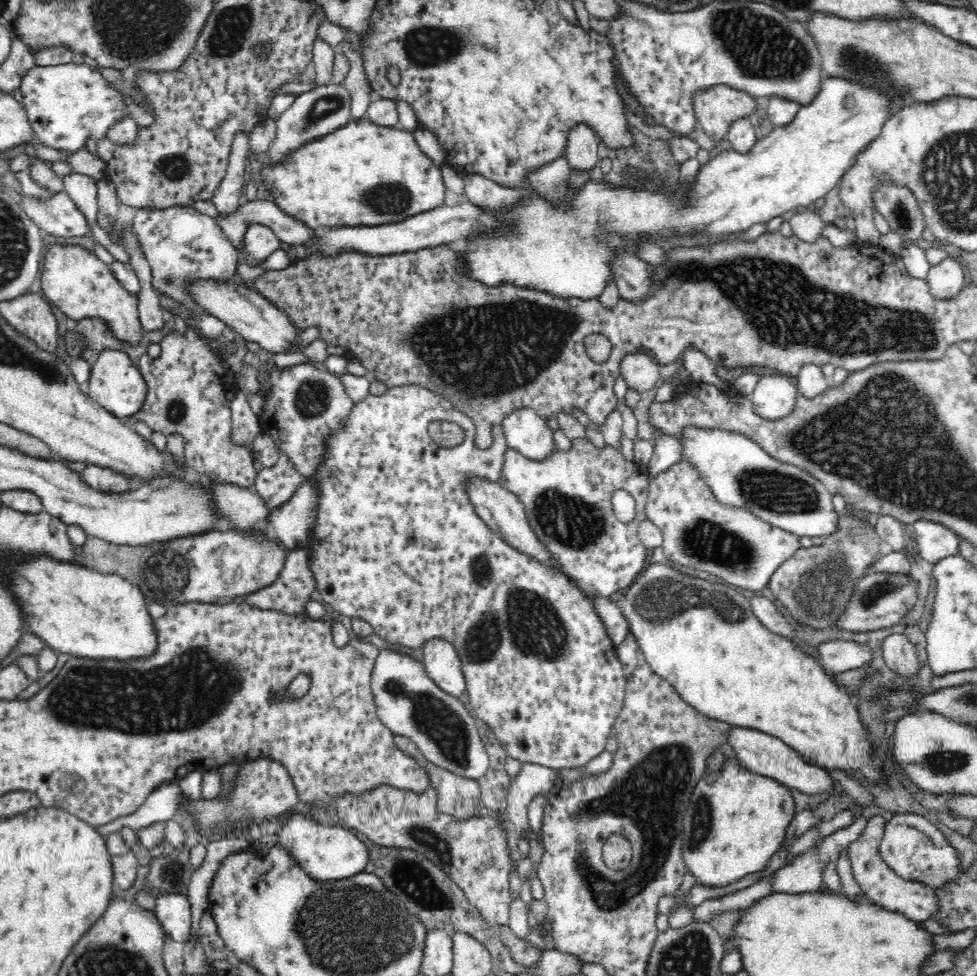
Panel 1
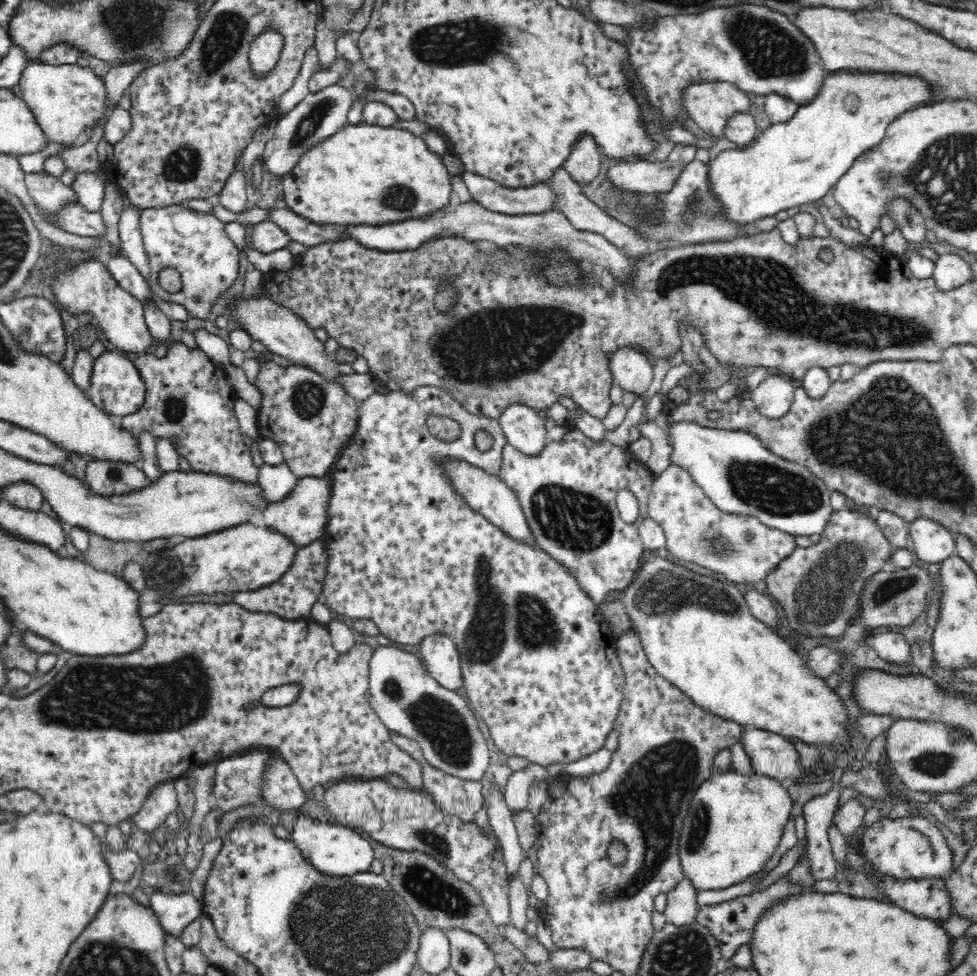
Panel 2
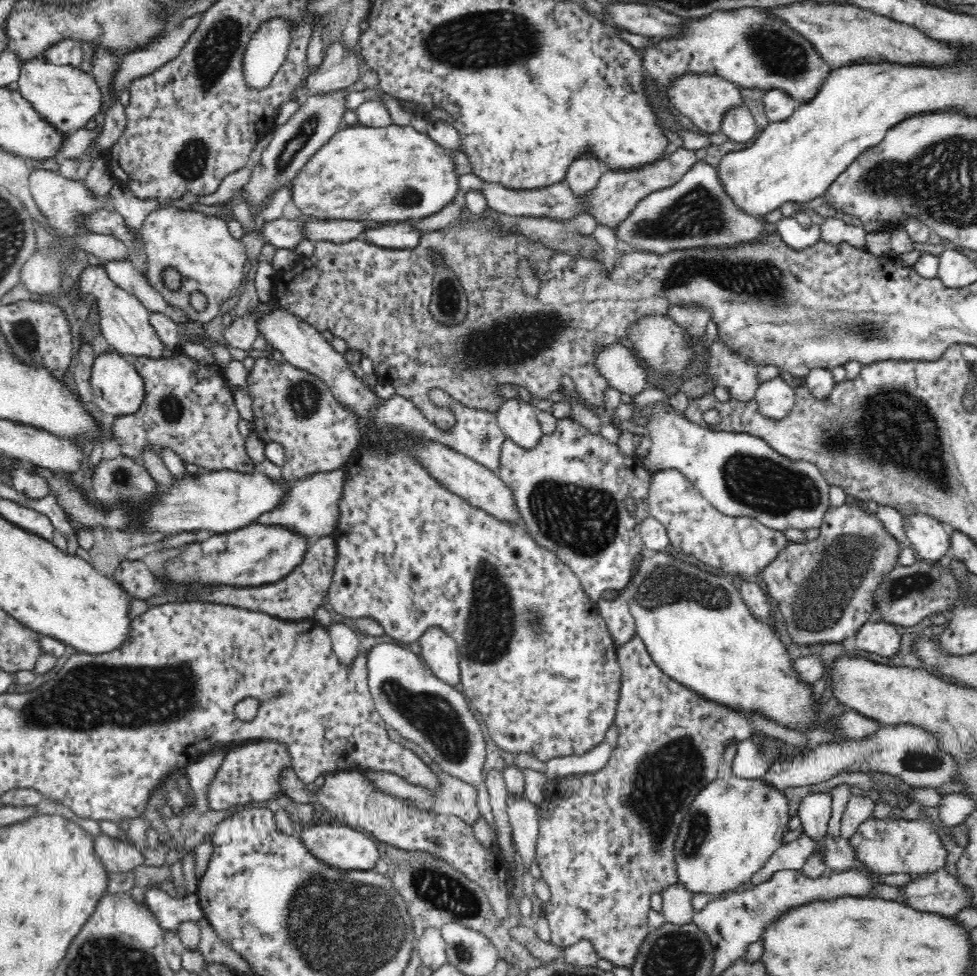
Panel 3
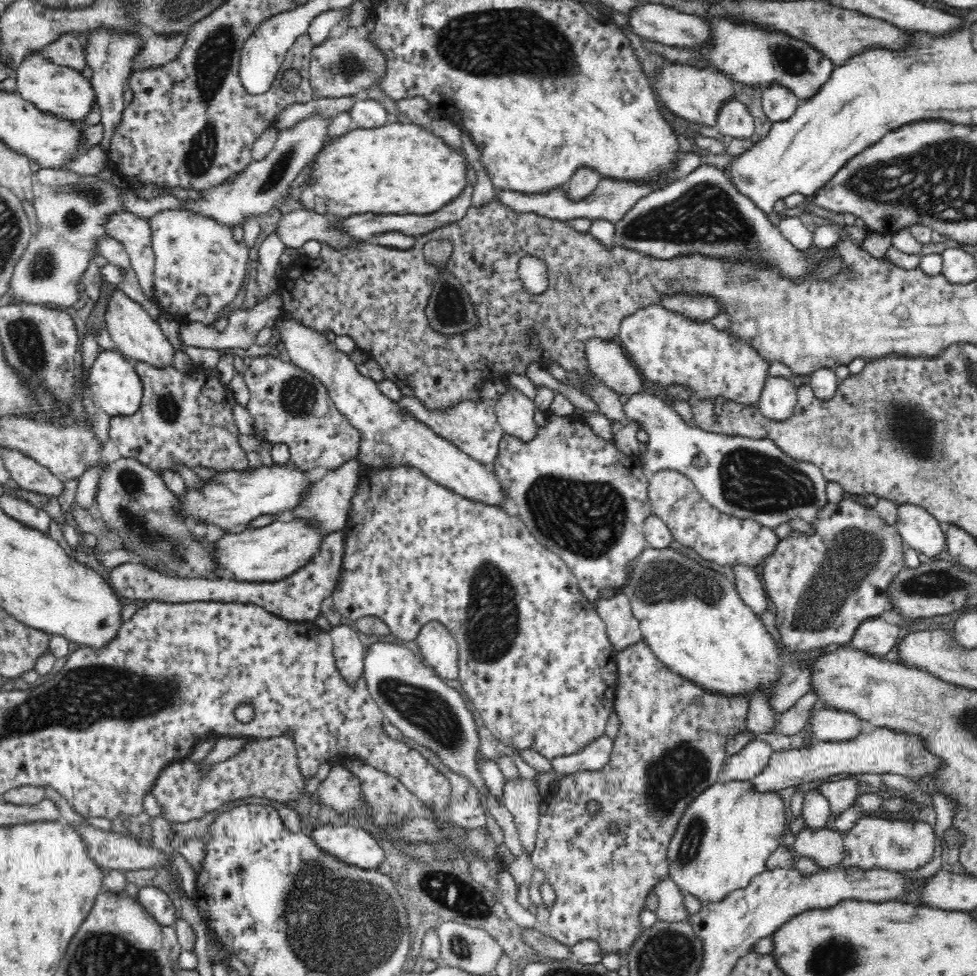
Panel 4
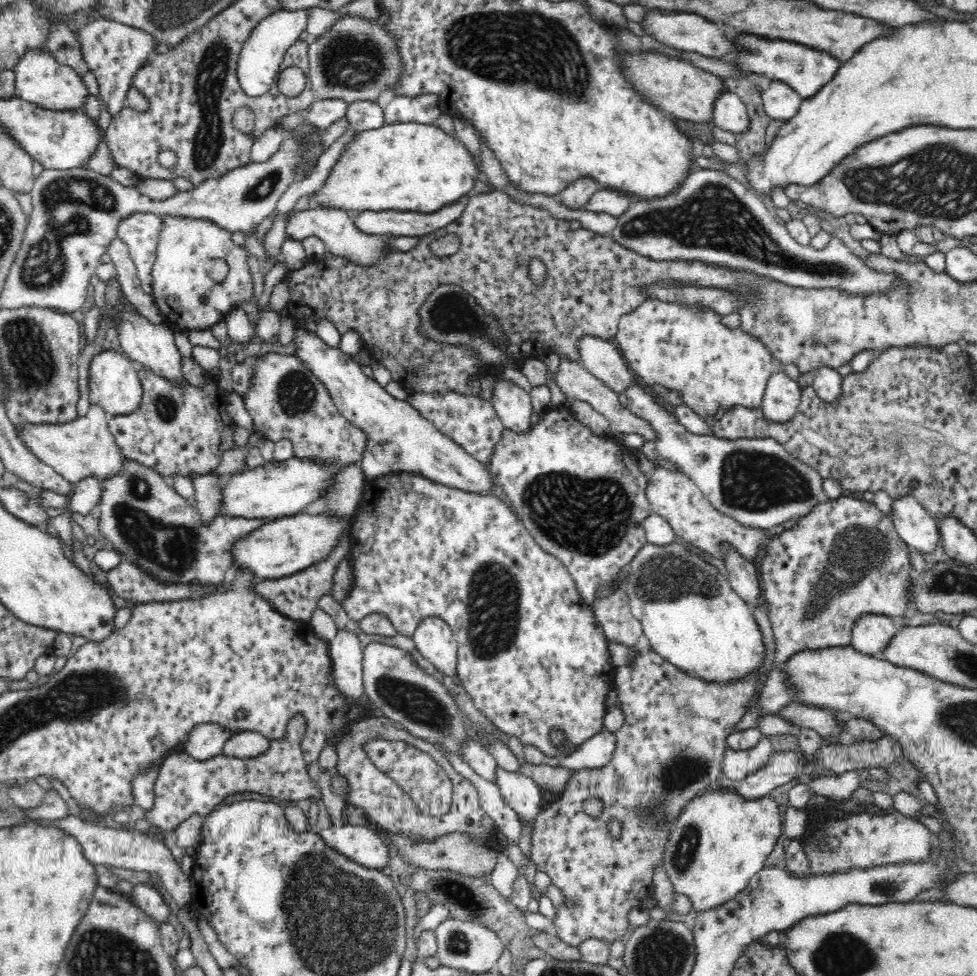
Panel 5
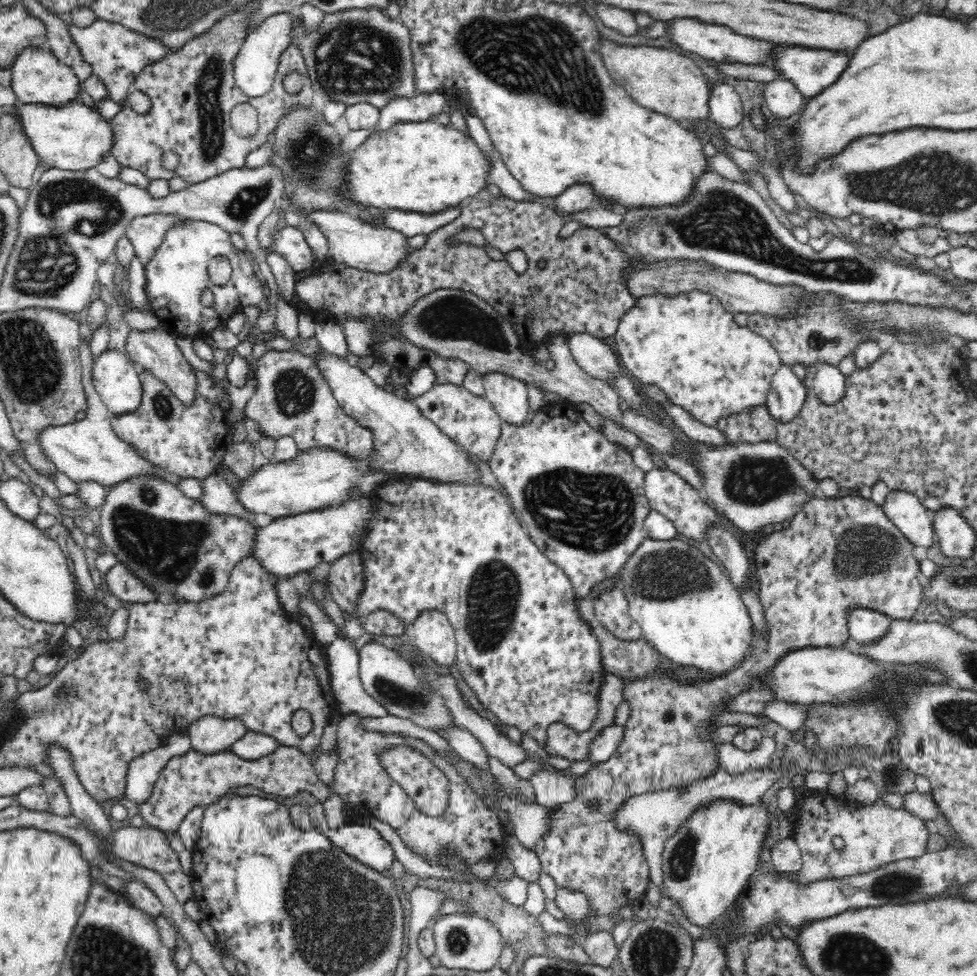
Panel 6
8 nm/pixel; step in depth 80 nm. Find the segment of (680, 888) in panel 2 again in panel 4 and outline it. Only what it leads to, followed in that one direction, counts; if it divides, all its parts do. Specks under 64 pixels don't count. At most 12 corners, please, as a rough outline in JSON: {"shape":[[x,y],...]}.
{"shape":[[669,877],[660,879],[654,914],[662,921],[680,922],[688,916],[683,892]]}

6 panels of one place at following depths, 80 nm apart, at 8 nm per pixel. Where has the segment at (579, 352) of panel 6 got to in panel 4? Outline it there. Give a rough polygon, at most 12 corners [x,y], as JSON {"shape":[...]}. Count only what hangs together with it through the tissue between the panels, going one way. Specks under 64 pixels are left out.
{"shape":[[584,343],[587,370],[619,395],[643,378],[620,345]]}

